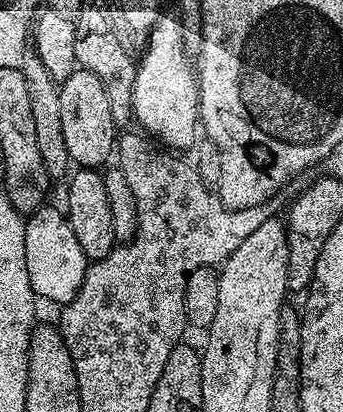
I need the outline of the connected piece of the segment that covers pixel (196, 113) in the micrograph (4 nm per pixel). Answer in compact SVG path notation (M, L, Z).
M161 16L156 19L148 33L148 45L138 58L132 108L135 125L140 125L137 127L157 143L176 152L184 152L180 150L186 149L188 145L189 149L197 141L200 121L200 87L197 75L193 67L191 70L188 66L188 58L183 53L184 38L181 31L179 17Z

